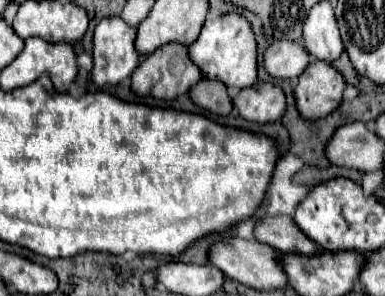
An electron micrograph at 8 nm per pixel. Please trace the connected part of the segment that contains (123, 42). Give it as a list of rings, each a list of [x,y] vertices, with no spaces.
[[[105,17],[103,21],[99,21],[93,35],[93,71],[89,75],[91,83],[95,83],[99,89],[105,85],[117,85],[135,71],[135,67],[139,65],[139,53],[135,51],[135,37],[137,29],[127,25],[121,17]]]

